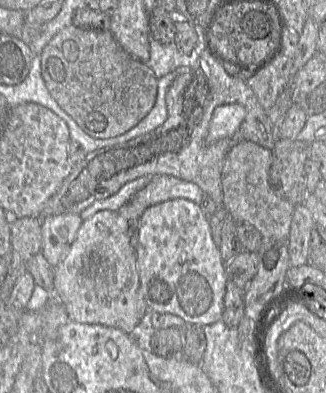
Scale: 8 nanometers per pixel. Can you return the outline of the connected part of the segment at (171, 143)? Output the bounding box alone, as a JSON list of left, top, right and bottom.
[40,48,275,219]

